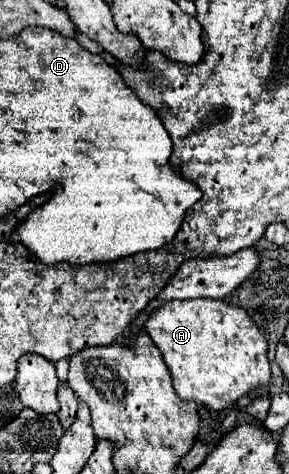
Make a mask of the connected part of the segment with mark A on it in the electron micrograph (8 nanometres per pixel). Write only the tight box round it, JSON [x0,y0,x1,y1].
[145,300,271,410]

